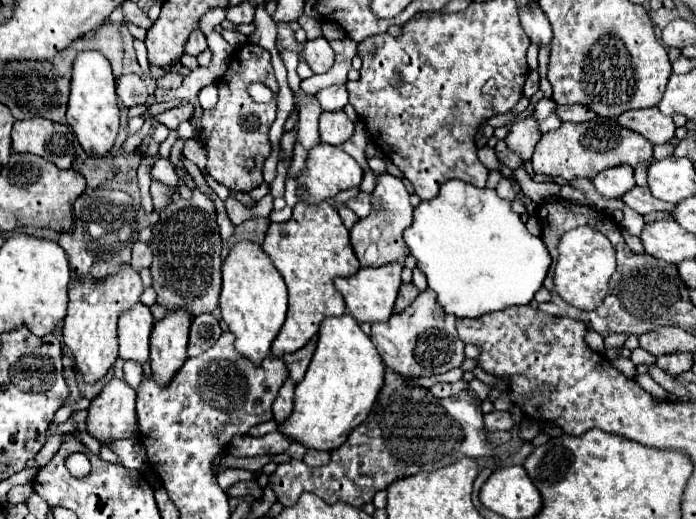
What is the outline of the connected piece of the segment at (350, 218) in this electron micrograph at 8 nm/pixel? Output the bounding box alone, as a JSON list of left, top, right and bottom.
[335,191,359,231]

